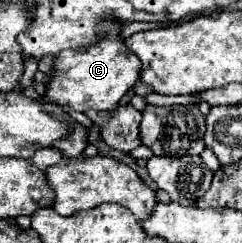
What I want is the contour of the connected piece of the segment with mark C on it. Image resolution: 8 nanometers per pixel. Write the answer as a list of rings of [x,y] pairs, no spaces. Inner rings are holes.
[[[102,21],[98,33],[100,41],[96,45],[90,45],[86,51],[60,53],[56,57],[56,73],[46,85],[46,95],[60,107],[70,107],[74,111],[114,111],[118,109],[120,99],[140,81],[142,63],[132,51],[126,49],[120,35],[122,25],[118,25],[118,21]]]

